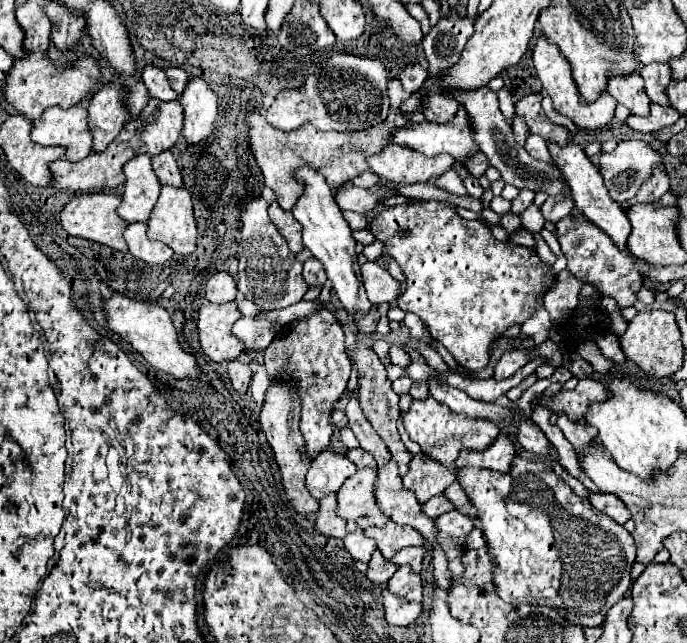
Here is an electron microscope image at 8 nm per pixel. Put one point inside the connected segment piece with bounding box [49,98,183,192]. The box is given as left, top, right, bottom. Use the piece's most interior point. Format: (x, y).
(156, 129)

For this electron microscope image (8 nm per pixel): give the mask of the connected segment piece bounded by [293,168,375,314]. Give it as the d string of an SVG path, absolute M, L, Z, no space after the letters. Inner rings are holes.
M301 168L295 172L297 180L301 180L305 184L305 192L299 198L299 202L293 208L293 216L301 222L303 226L303 244L305 248L311 250L311 254L323 264L325 272L327 272L327 280L331 282L339 302L345 306L345 310L349 314L357 314L357 312L369 312L375 304L365 296L365 288L361 278L357 276L355 270L359 270L357 264L357 252L355 252L355 238L353 238L353 230L349 228L349 224L345 222L331 188L327 186L325 178L315 172L313 168Z

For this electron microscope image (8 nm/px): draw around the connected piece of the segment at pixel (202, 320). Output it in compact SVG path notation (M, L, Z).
M235 302L227 304L205 304L199 310L197 328L201 352L215 360L235 360L243 352L241 340L233 336L231 326L241 318L241 312Z

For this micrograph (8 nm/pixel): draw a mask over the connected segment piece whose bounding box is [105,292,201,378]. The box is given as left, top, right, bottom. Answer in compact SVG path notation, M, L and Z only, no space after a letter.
M113 292L111 298L107 300L105 306L107 312L107 324L113 332L117 332L123 340L131 342L133 348L137 352L143 354L143 358L157 370L163 370L175 378L189 378L189 376L197 376L201 372L201 366L197 364L197 358L191 352L185 352L177 330L173 326L173 320L169 316L169 312L161 306L155 304L143 304L137 300L129 300L123 294Z

